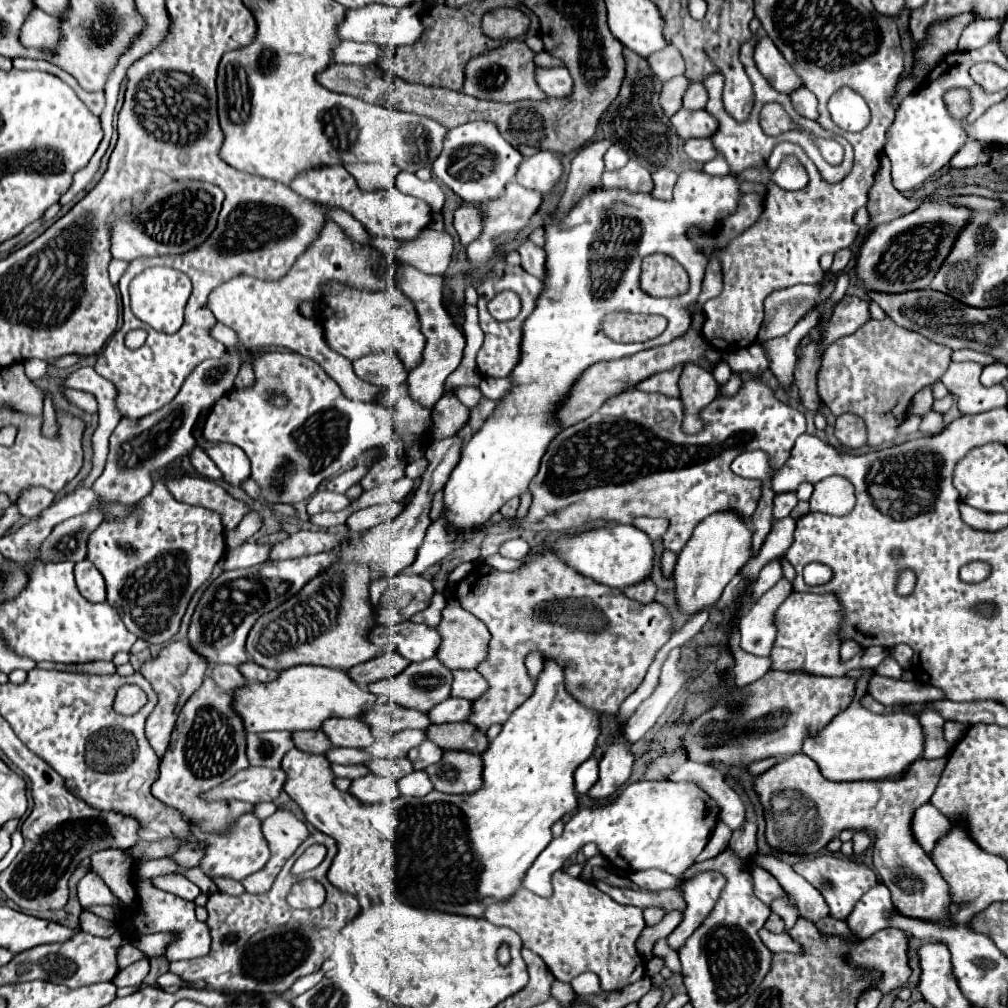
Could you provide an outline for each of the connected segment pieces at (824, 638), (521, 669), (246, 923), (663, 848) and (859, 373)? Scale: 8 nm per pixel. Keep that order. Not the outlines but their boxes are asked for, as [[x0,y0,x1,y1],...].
[[771,591,889,677],[455,553,673,731],[171,833,359,993],[521,781,719,897],[817,317,953,450]]

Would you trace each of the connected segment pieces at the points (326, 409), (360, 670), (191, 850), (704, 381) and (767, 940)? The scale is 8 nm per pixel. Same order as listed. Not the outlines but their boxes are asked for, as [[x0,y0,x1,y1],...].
[[203,351,393,503],[349,653,411,687],[171,847,203,867],[679,365,719,433],[759,927,799,953]]

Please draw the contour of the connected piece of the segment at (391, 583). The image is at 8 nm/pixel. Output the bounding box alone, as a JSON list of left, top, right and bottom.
[369,573,435,625]

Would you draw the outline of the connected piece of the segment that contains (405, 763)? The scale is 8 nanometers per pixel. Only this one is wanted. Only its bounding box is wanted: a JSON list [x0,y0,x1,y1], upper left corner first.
[367,759,413,779]

